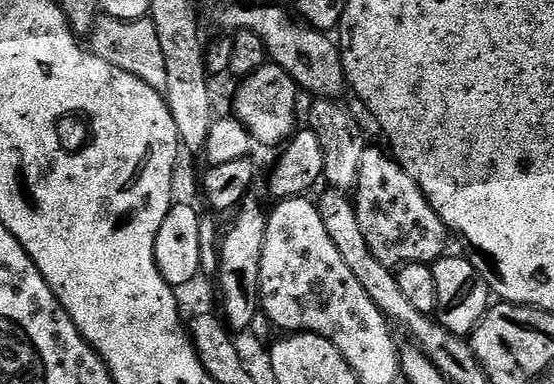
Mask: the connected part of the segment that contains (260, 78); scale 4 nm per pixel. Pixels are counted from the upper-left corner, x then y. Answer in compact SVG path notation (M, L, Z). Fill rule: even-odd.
M274 62L262 64L256 72L242 77L235 92L233 114L251 134L256 145L278 149L295 135L299 124L299 96L301 89L295 79ZM279 144L279 145L278 145Z

